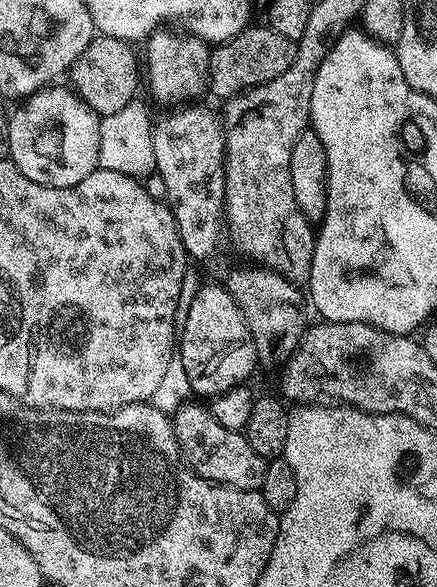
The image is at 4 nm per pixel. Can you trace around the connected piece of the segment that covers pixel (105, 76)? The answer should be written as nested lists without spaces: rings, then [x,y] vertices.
[[[97,35],[72,64],[71,88],[101,118],[114,115],[114,111],[122,111],[126,103],[137,100],[136,88],[142,85],[142,69],[136,66],[136,53],[132,49],[135,48],[129,42]]]

